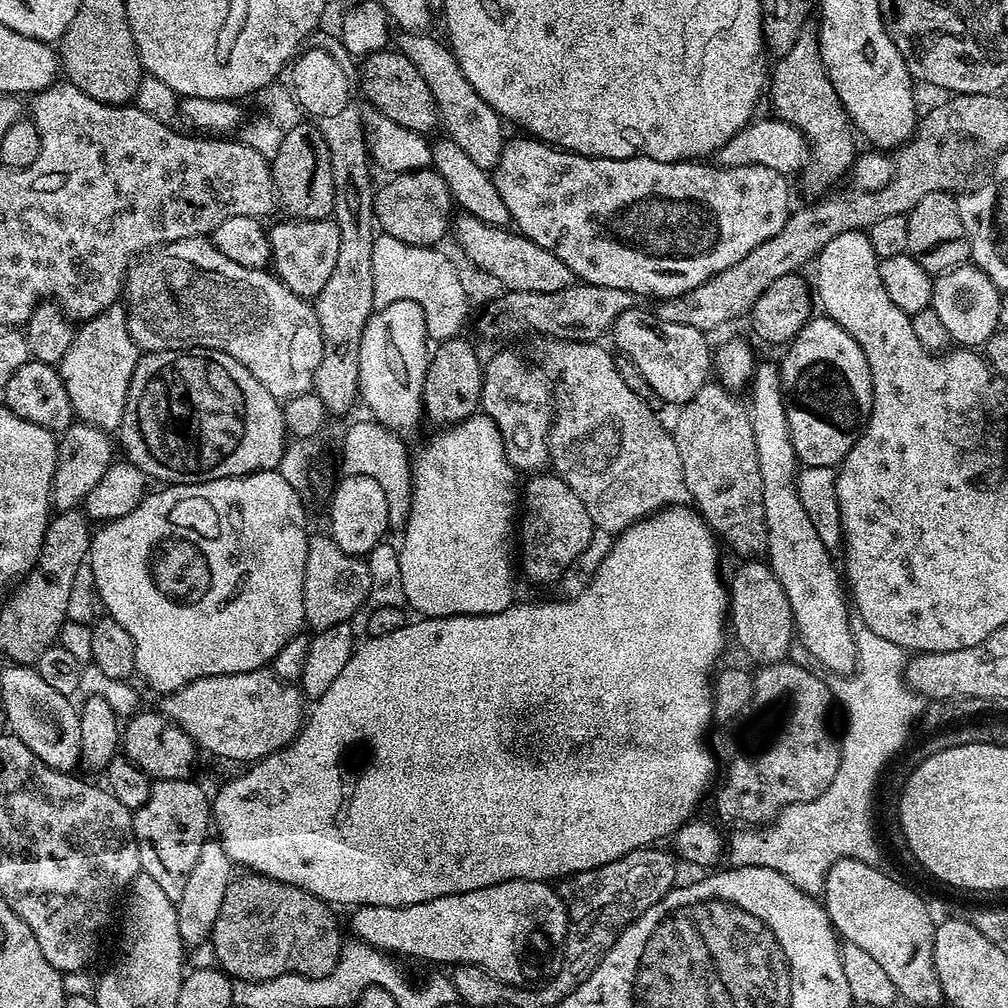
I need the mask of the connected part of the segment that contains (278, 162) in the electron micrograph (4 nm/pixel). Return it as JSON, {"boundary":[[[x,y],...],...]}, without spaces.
{"boundary":[[[311,122],[296,124],[282,135],[282,146],[278,146],[278,154],[271,157],[272,181],[276,187],[278,204],[285,208],[289,217],[298,220],[327,220],[334,210],[334,174],[330,174],[330,150],[326,146],[326,138]]]}

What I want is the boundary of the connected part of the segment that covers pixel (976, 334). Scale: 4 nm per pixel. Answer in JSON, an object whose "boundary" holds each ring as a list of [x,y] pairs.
{"boundary":[[[969,262],[941,272],[932,282],[931,308],[950,334],[952,344],[979,349],[1000,328],[999,304],[1002,293],[981,268]]]}

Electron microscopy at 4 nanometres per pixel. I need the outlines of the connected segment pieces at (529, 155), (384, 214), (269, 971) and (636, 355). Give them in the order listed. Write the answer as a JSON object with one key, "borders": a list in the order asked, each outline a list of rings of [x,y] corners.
{"borders":[[[[519,134],[507,141],[498,158],[496,167],[491,169],[490,175],[498,194],[502,194],[502,202],[506,202],[506,210],[510,210],[512,224],[521,236],[532,240],[542,250],[550,250],[554,258],[562,258],[566,266],[576,275],[577,281],[594,286],[614,286],[618,290],[626,290],[637,298],[653,296],[656,302],[669,300],[675,296],[686,294],[694,290],[694,286],[702,286],[714,274],[726,270],[726,266],[734,266],[734,262],[742,262],[754,246],[762,246],[766,238],[778,234],[784,223],[788,221],[788,180],[789,177],[778,170],[770,170],[766,166],[738,166],[726,168],[713,166],[708,162],[658,162],[649,156],[635,156],[634,158],[602,158],[601,156],[583,156],[577,152],[565,152],[551,144],[544,143],[527,134]]],[[[431,167],[418,169],[414,172],[404,172],[386,179],[384,185],[375,189],[374,214],[379,231],[386,235],[393,235],[399,241],[413,244],[416,247],[436,246],[444,235],[449,235],[450,225],[454,220],[454,201],[446,182]]],[[[240,874],[230,882],[210,943],[215,963],[233,981],[262,981],[280,975],[328,976],[338,966],[340,924],[328,901],[269,876]]],[[[631,308],[619,316],[612,327],[610,340],[620,347],[619,355],[627,356],[630,362],[638,366],[638,370],[664,400],[665,405],[684,405],[710,380],[714,368],[714,352],[711,347],[708,349],[709,337],[694,326],[678,326],[674,322],[666,322],[655,311],[643,312],[642,308]]]]}

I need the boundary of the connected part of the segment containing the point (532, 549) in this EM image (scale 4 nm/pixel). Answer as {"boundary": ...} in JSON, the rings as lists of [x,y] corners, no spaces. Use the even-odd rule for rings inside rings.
{"boundary":[[[532,474],[527,477],[528,485],[522,488],[522,515],[518,520],[518,552],[524,555],[524,572],[536,584],[552,584],[571,564],[579,561],[583,551],[592,540],[594,525],[582,498],[566,486],[561,476],[555,474]]]}

